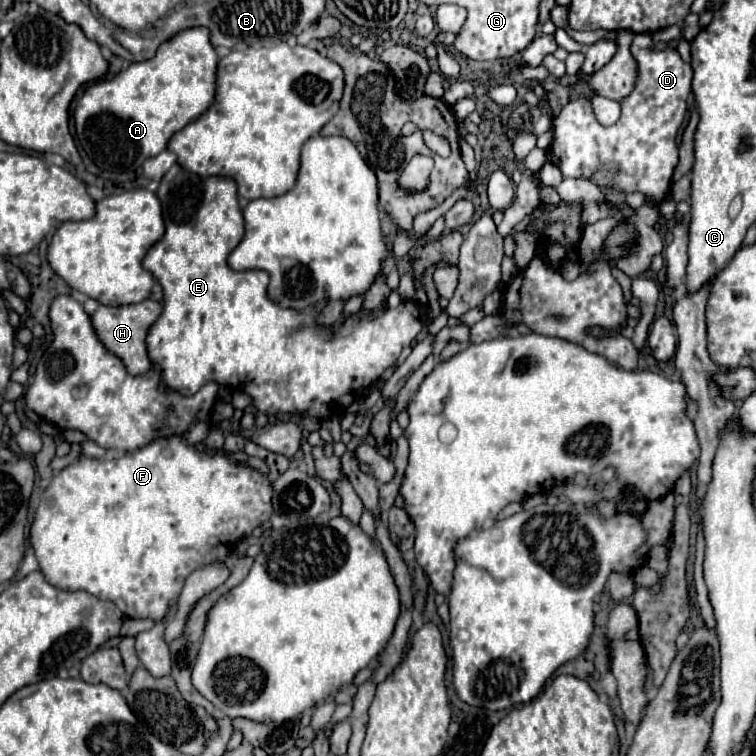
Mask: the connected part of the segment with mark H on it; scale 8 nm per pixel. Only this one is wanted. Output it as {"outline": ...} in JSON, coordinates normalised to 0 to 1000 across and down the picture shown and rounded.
{"outline":[[[188,397],[183,402],[169,402],[169,405],[130,405],[127,413],[122,415],[122,429],[124,429],[124,437],[130,442],[130,450],[135,452],[135,458],[156,471],[167,487],[169,495],[180,497],[180,495],[190,495],[201,487],[201,479],[196,476],[196,468],[193,468],[193,442],[196,442],[196,434],[206,426],[206,421],[214,415],[214,402],[212,399],[204,399],[204,397]]]}

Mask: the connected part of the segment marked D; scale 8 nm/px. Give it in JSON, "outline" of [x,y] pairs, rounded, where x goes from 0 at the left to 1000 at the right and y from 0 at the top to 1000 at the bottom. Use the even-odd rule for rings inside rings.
{"outline":[[[844,45],[836,56],[836,74],[841,79],[841,111],[839,119],[823,130],[823,156],[812,167],[796,167],[783,146],[783,124],[770,127],[765,132],[751,135],[738,153],[730,156],[730,169],[733,169],[733,185],[728,193],[728,212],[738,225],[743,228],[743,235],[780,235],[791,246],[807,246],[817,249],[825,257],[833,254],[849,254],[854,265],[862,272],[873,272],[876,265],[886,259],[886,246],[889,246],[889,228],[897,217],[897,190],[894,190],[894,177],[897,169],[905,161],[907,151],[907,132],[913,127],[913,111],[915,111],[915,90],[910,82],[899,77],[899,71],[892,63],[878,63],[878,66],[860,66],[862,53],[857,45]],[[807,214],[817,222],[817,228],[810,230],[794,230],[794,217]]]}

